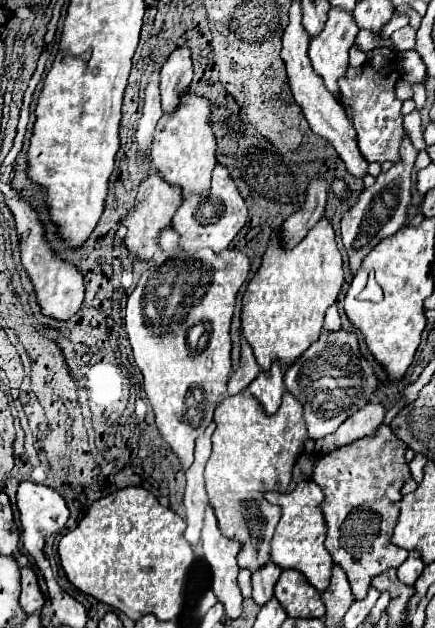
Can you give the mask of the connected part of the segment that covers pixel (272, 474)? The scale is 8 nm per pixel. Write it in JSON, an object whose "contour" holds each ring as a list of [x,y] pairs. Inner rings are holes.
{"contour":[[[246,392],[224,398],[214,412],[214,422],[216,430],[212,434],[212,456],[206,464],[206,492],[210,498],[210,504],[214,508],[218,528],[220,532],[230,538],[240,542],[240,552],[238,552],[238,566],[246,568],[250,572],[260,570],[270,562],[270,542],[276,530],[276,524],[280,520],[280,508],[268,504],[262,496],[266,492],[284,492],[292,480],[292,468],[298,460],[298,456],[304,450],[304,440],[308,438],[306,434],[306,422],[302,416],[302,404],[286,392],[282,398],[282,406],[278,408],[276,414],[266,416],[262,406],[250,398]]]}

